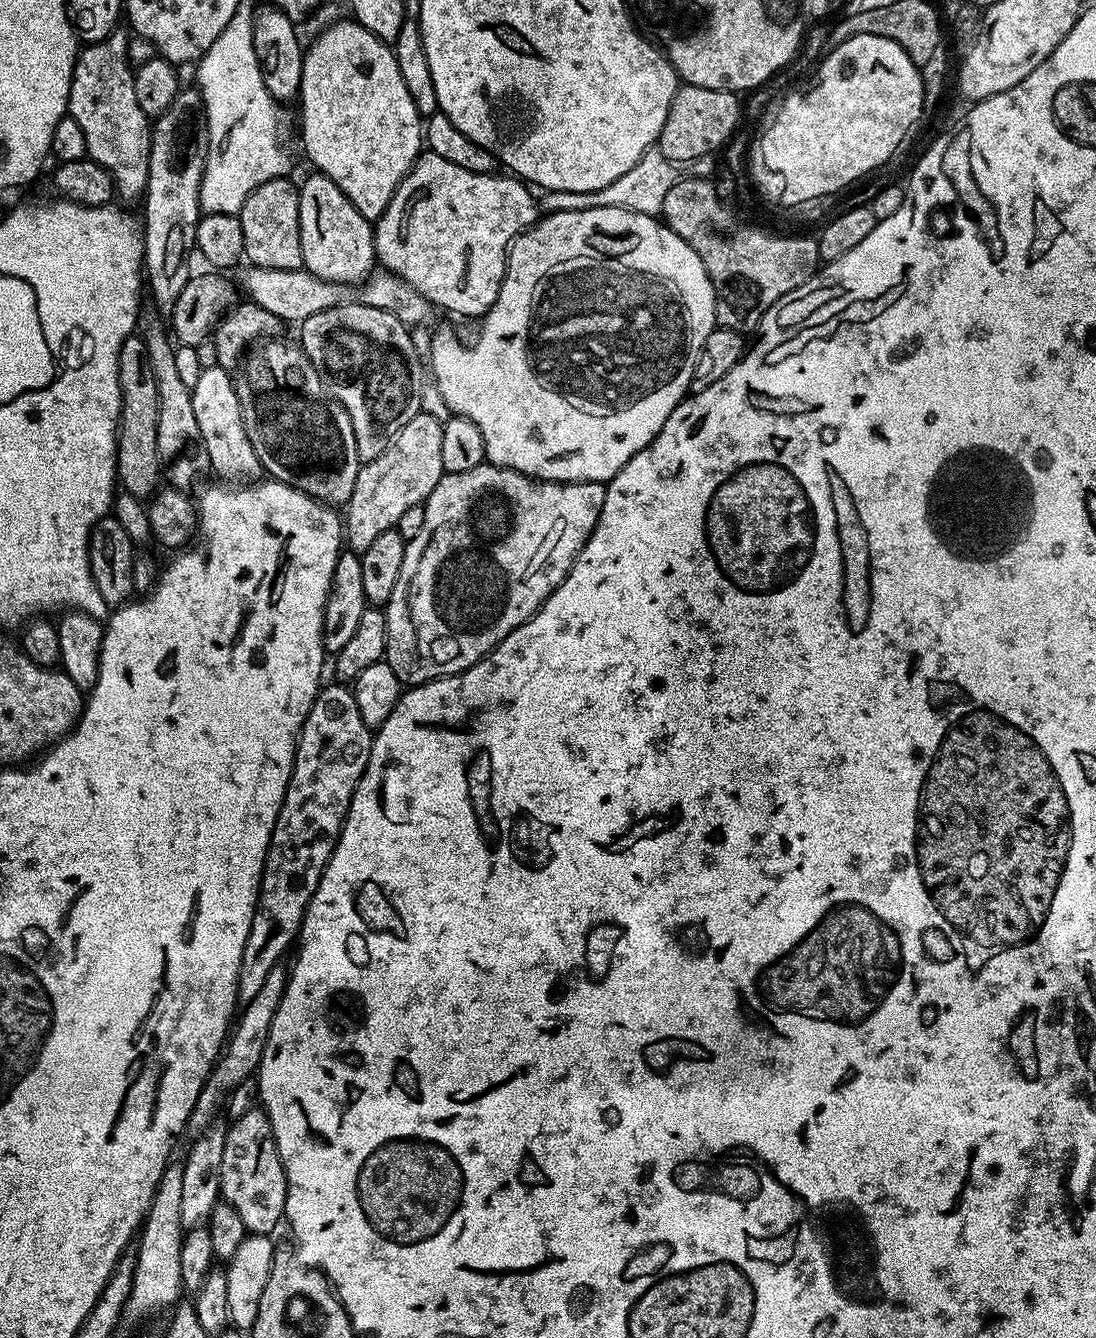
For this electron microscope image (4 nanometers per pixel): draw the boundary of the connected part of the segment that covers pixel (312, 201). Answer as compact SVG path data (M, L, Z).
M313 171L312 176L299 185L300 241L302 242L303 271L314 274L326 282L359 286L377 267L376 238L373 225L334 186L330 178Z

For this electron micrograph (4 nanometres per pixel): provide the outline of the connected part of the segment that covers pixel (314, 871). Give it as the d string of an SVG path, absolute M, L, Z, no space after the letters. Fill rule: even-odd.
M340 682L331 683L325 683L316 695L296 742L296 762L292 765L292 777L270 838L254 922L242 954L236 991L241 1005L257 996L270 970L278 967L284 951L299 937L300 923L330 862L340 827L348 817L352 795L372 753L374 732L362 722L352 688Z

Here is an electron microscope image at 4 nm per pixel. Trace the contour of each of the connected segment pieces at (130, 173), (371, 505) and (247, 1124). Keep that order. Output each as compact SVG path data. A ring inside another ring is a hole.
M114 31L102 42L94 42L79 49L70 82L67 115L72 116L74 122L78 122L86 138L87 159L98 162L98 166L102 166L111 174L113 182L116 183L116 196L119 199L139 201L148 186L153 125L150 123L150 117L142 110L142 106L138 106L138 94L134 94L136 73L134 64L128 61L129 33L125 32Z
M421 410L417 416L410 418L410 422L406 422L406 426L402 426L402 430L398 430L398 434L394 434L386 450L382 450L382 454L378 454L374 462L361 464L358 478L354 482L354 494L350 494L346 505L348 513L343 513L342 516L342 536L351 551L362 554L370 550L378 534L386 534L386 530L394 528L398 518L402 518L402 514L406 514L410 506L423 504L434 490L434 486L438 486L445 473L442 466L443 429L441 417L431 416L428 410Z
M254 1106L242 1118L227 1125L226 1142L222 1146L222 1178L220 1194L223 1203L234 1206L251 1234L269 1236L284 1220L286 1206L286 1174L270 1118L263 1107Z

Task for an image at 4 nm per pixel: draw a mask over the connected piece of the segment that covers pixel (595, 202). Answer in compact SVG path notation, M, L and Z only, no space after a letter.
M649 150L642 154L642 158L638 158L638 162L634 162L634 166L630 166L630 170L626 170L626 174L622 174L622 178L614 178L610 186L602 186L602 190L593 192L545 191L539 197L538 208L544 214L591 208L625 208L638 214L659 217L664 211L666 193L678 179L676 168L677 165L664 157L659 150Z

